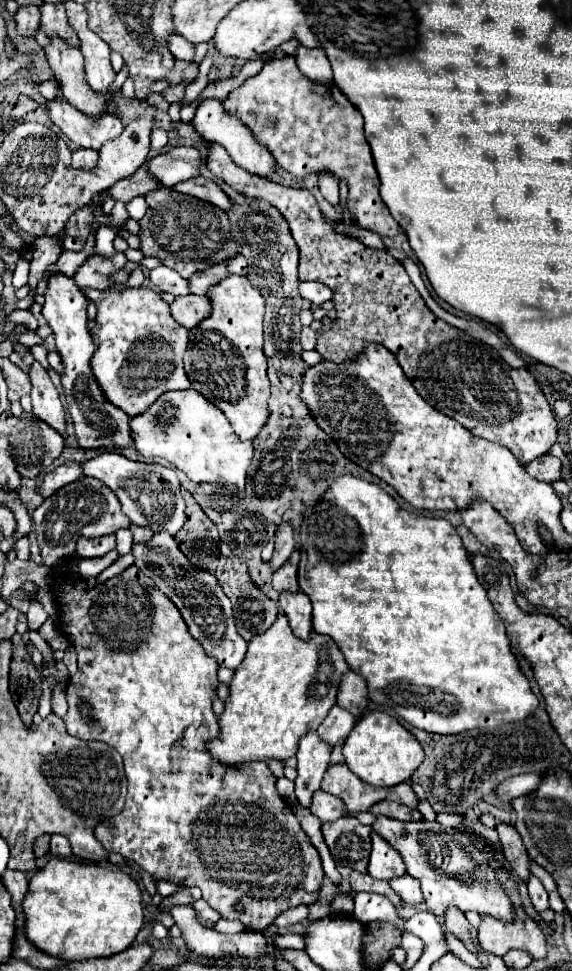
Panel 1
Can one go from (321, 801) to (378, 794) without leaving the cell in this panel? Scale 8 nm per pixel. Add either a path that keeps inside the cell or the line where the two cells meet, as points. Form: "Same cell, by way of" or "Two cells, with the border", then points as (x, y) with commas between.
Two cells, with the border (321, 789), (337, 796), (337, 799), (344, 803), (344, 813), (342, 816)

